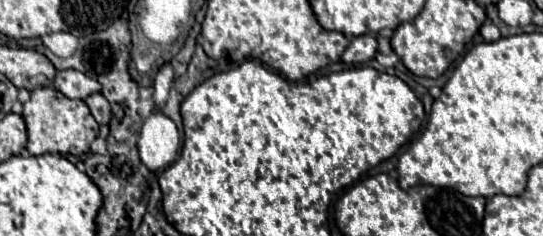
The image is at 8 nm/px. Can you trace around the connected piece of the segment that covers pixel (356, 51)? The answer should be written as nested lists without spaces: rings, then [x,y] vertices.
[[[361,35],[351,39],[349,47],[343,53],[343,61],[349,65],[357,65],[357,63],[367,63],[375,57],[377,53],[377,39],[373,35]]]

